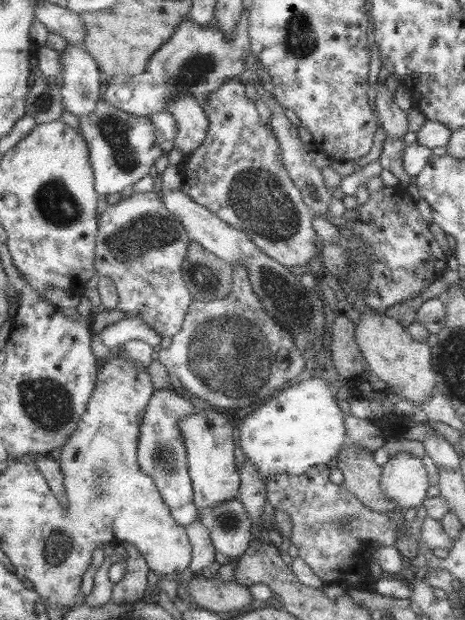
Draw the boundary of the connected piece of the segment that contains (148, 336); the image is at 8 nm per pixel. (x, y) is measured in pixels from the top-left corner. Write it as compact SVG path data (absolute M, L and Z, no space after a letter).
M140 317L126 318L118 323L113 323L102 329L100 332L102 343L106 345L112 352L117 352L126 342L131 340L141 340L148 342L150 345L160 345L162 336L152 329L150 325Z

